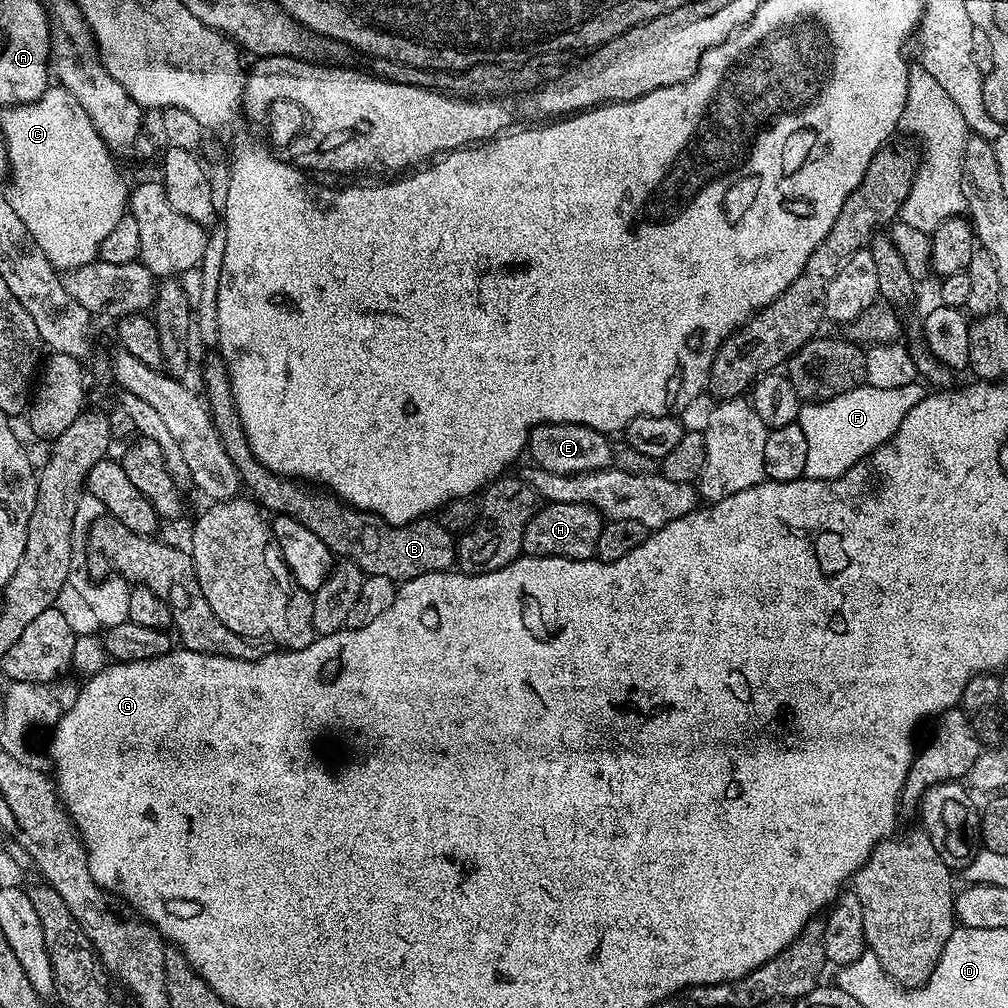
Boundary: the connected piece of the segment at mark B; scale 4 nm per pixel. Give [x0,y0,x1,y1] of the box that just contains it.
[200,354,457,582]

